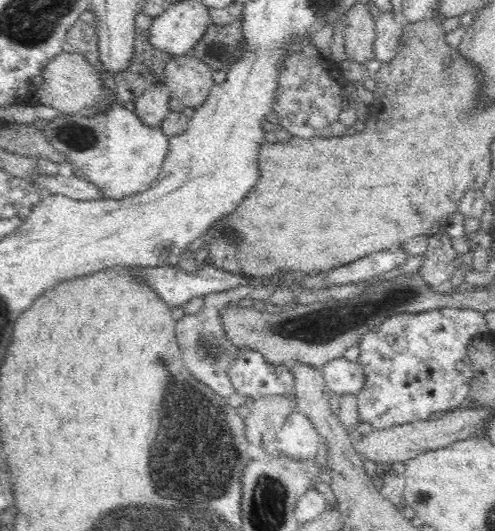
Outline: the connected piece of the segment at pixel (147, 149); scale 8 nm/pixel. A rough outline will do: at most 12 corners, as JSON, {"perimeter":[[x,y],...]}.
{"perimeter":[[105,78],[104,112],[62,113],[41,129],[78,152],[72,174],[104,198],[144,192],[170,137],[122,107]]}

